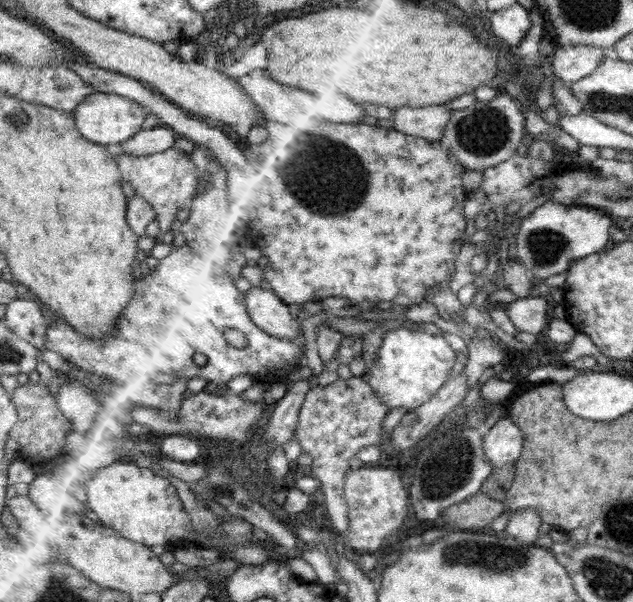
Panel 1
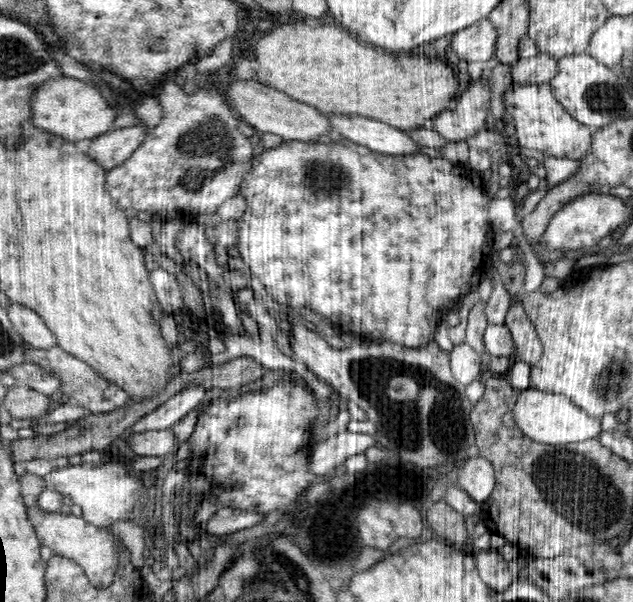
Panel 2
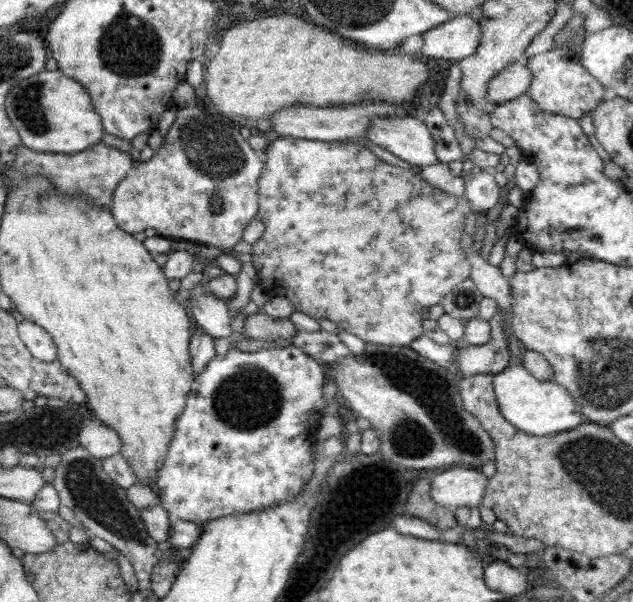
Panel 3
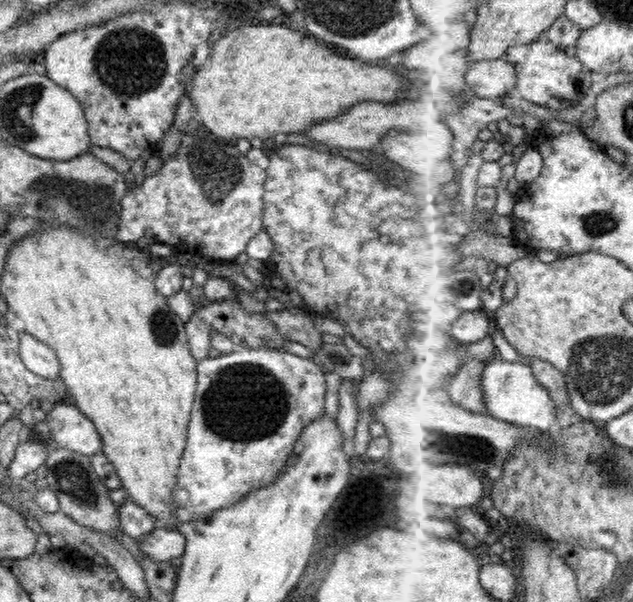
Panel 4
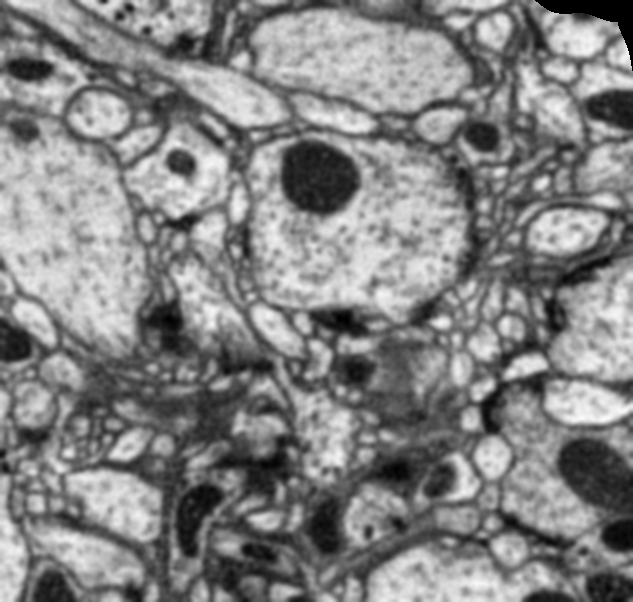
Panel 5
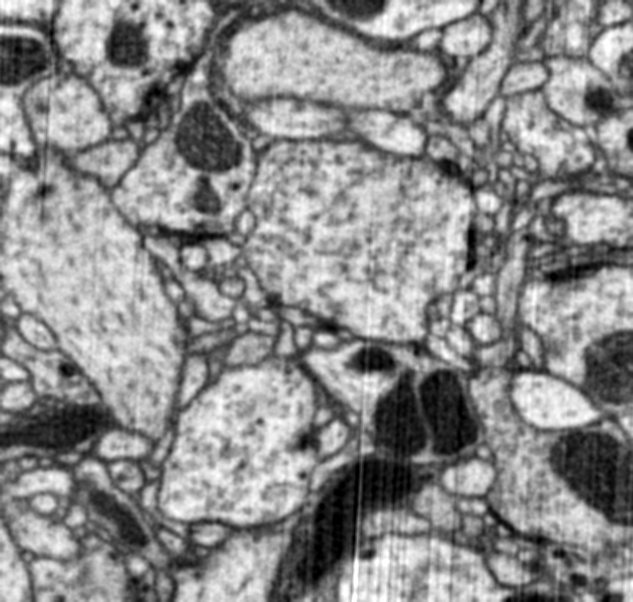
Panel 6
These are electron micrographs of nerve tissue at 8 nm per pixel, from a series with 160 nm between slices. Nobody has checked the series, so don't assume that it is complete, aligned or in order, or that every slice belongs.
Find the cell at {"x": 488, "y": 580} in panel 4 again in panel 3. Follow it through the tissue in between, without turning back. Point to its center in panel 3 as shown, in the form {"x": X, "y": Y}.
{"x": 500, "y": 577}

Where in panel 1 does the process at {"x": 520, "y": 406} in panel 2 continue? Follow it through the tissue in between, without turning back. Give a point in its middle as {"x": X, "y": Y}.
{"x": 599, "y": 397}

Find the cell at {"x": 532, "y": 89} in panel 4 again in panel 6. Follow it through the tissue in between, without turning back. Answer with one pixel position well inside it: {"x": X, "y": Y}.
{"x": 581, "y": 95}

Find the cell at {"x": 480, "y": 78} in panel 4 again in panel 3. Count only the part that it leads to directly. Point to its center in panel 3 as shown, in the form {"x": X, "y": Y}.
{"x": 514, "y": 81}

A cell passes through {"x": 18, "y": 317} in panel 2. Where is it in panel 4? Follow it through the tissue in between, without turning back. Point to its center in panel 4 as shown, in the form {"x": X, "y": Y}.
{"x": 39, "y": 358}

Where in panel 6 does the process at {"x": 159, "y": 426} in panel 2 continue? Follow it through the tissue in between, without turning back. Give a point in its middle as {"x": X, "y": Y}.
{"x": 196, "y": 375}

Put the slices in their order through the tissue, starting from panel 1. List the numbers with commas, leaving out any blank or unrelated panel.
1, 5, 2, 6, 3, 4

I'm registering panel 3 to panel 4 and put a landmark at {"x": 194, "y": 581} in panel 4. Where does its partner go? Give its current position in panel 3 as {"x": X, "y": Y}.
{"x": 195, "y": 574}

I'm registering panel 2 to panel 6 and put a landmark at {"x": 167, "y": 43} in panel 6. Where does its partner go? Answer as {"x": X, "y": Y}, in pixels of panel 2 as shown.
{"x": 180, "y": 42}

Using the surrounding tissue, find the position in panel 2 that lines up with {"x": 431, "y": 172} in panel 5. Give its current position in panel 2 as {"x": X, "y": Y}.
{"x": 444, "y": 178}

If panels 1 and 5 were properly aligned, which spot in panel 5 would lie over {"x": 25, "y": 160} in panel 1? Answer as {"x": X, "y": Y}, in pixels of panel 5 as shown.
{"x": 29, "y": 154}

